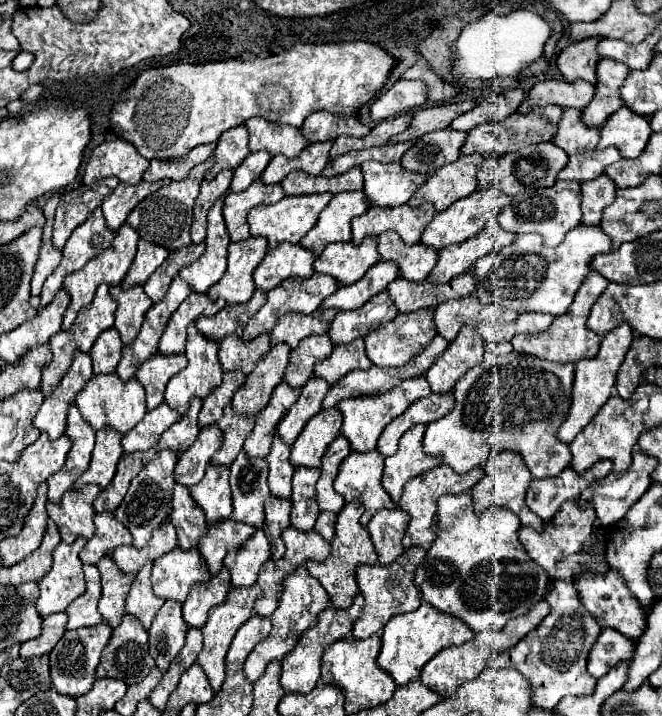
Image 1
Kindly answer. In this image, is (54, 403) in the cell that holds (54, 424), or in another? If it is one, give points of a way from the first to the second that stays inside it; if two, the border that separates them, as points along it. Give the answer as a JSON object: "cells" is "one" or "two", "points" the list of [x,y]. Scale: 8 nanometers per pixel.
{"cells":"one","points":[[59,413]]}

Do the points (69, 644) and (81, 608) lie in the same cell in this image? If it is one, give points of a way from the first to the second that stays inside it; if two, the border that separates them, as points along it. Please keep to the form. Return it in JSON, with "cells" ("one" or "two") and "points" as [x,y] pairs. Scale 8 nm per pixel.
{"cells":"two","points":[[66,630],[78,630],[82,627],[96,626],[97,624],[100,624],[102,620]]}

